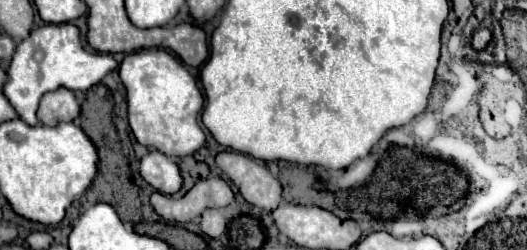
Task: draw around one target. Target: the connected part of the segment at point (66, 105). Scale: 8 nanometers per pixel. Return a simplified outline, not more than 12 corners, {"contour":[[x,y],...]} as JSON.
{"contour":[[70,89],[46,93],[38,107],[44,125],[76,121],[80,105]]}

